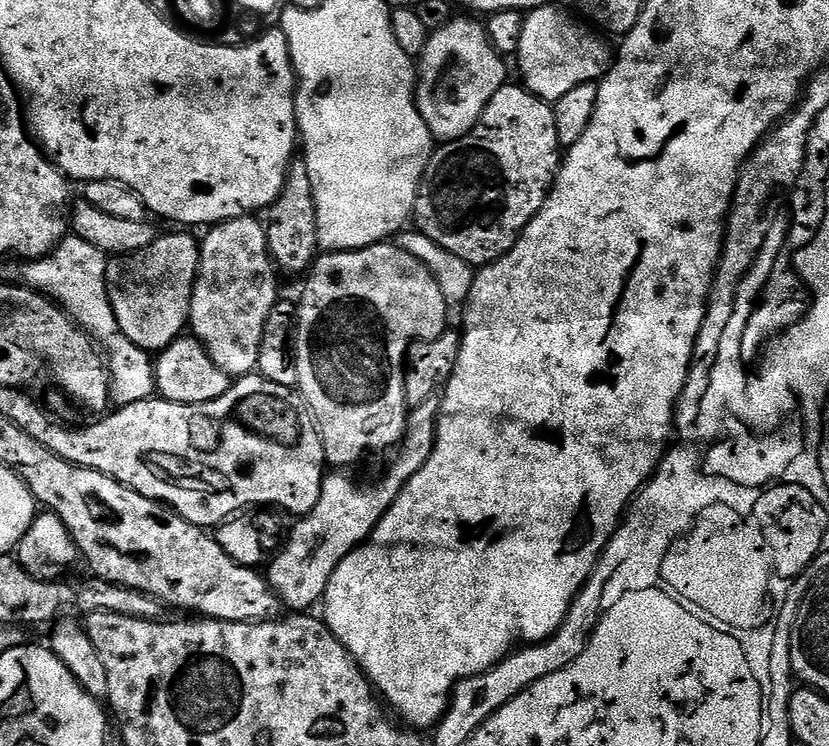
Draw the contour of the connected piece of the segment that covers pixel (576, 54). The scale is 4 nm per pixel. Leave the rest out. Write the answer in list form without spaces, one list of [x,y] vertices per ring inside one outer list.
[[[560,8],[531,9],[525,15],[522,42],[515,54],[515,59],[520,60],[519,79],[523,87],[542,100],[555,102],[562,94],[574,90],[574,86],[603,80],[614,63],[614,52],[595,36],[597,33],[591,27],[588,28],[583,28],[570,13]]]

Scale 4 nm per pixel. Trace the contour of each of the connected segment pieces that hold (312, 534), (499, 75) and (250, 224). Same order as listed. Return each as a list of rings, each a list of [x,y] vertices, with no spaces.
[[[436,398],[422,402],[422,406],[409,411],[404,439],[395,453],[397,456],[393,458],[384,481],[377,488],[363,488],[350,477],[344,476],[348,474],[340,470],[325,475],[322,494],[318,494],[314,510],[295,521],[296,525],[293,526],[284,549],[282,544],[267,565],[267,582],[285,609],[304,614],[323,601],[326,586],[334,570],[338,570],[342,558],[349,556],[358,545],[367,540],[368,535],[376,529],[378,522],[386,514],[386,510],[390,510],[394,498],[402,494],[402,486],[406,486],[406,482],[414,478],[414,474],[418,474],[422,466],[426,466],[434,450],[439,417],[440,402]]]
[[[453,18],[442,30],[431,33],[426,42],[426,50],[418,57],[418,75],[416,78],[416,105],[437,141],[460,140],[482,118],[490,98],[498,94],[498,90],[509,79],[505,57],[497,52],[490,42],[488,29],[476,20],[460,20]]]
[[[255,215],[227,220],[209,227],[200,240],[200,269],[192,286],[192,314],[190,332],[204,343],[210,358],[229,378],[239,378],[257,371],[258,350],[262,346],[262,330],[266,330],[266,318],[278,299],[276,276],[278,269],[268,248],[268,230],[263,219]]]

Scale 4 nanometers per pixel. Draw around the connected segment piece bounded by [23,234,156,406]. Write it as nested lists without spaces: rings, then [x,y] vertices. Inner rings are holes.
[[[69,234],[60,241],[51,256],[41,256],[25,264],[28,265],[24,268],[23,283],[55,300],[102,349],[112,385],[112,400],[123,406],[153,399],[156,392],[153,357],[146,350],[134,346],[134,342],[122,334],[112,309],[109,257],[102,250],[90,246],[90,242],[82,242],[82,238]]]

